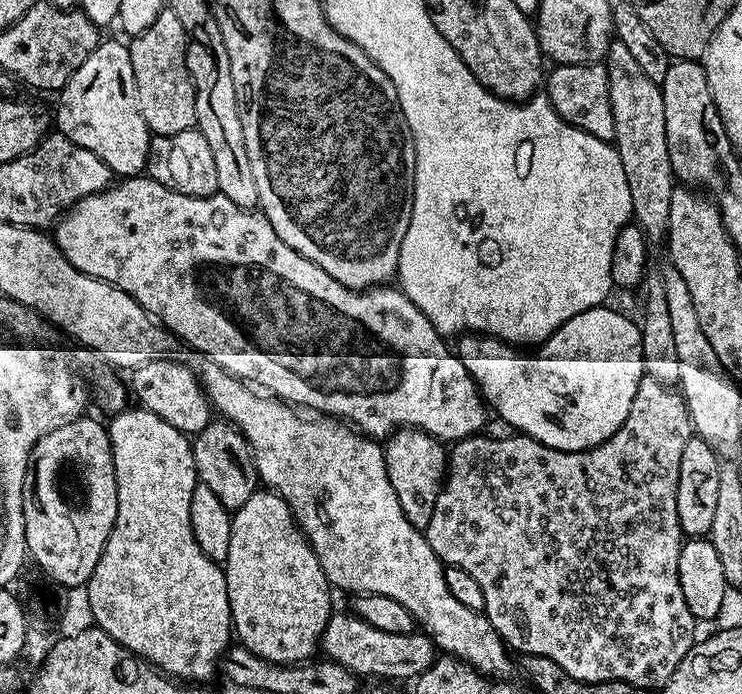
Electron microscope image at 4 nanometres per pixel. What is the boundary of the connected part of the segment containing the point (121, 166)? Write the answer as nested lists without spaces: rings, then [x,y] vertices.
[[[101,39],[100,45],[90,54],[90,58],[86,58],[86,62],[82,62],[82,66],[78,66],[78,70],[74,70],[74,74],[66,82],[66,86],[61,88],[58,93],[60,101],[56,104],[56,120],[54,116],[54,124],[57,124],[59,135],[70,138],[70,142],[78,142],[78,146],[82,146],[86,150],[90,150],[90,154],[98,154],[98,158],[102,158],[102,162],[106,162],[106,166],[110,166],[110,170],[117,177],[127,178],[130,176],[141,175],[148,166],[148,146],[150,143],[150,133],[146,122],[142,118],[142,114],[138,110],[138,94],[136,93],[136,83],[134,82],[134,66],[130,66],[130,50],[128,44],[123,39],[108,40]]]

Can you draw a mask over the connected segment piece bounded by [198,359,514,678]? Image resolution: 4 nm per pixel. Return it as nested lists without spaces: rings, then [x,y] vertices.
[[[201,359],[199,363],[198,375],[200,377],[200,385],[202,385],[204,392],[208,396],[209,404],[223,419],[234,425],[246,438],[248,445],[252,447],[252,459],[256,462],[256,474],[259,483],[265,489],[278,493],[288,503],[296,519],[296,525],[304,531],[308,545],[316,551],[316,557],[326,574],[329,585],[336,590],[341,588],[344,592],[352,592],[351,594],[386,594],[386,598],[394,598],[394,602],[402,602],[402,606],[406,606],[406,610],[410,610],[410,614],[416,619],[417,625],[422,629],[424,635],[432,639],[432,643],[436,645],[441,653],[456,656],[462,662],[469,664],[474,670],[481,672],[483,676],[491,676],[493,678],[511,677],[513,675],[511,673],[512,668],[514,672],[514,660],[508,657],[510,655],[508,645],[504,643],[502,637],[494,630],[494,626],[488,620],[488,617],[484,615],[483,611],[475,612],[474,609],[464,606],[454,598],[453,594],[450,594],[450,589],[444,577],[446,569],[444,561],[438,558],[438,554],[434,554],[427,535],[421,529],[413,526],[410,518],[406,518],[406,514],[402,514],[402,506],[398,506],[398,494],[394,494],[394,486],[390,486],[390,478],[386,474],[383,447],[373,437],[361,435],[357,429],[349,426],[347,423],[323,414],[305,414],[303,411],[297,410],[293,405],[283,400],[277,400],[271,394],[261,394],[255,387],[249,386],[245,381],[239,380],[237,376],[231,376],[229,372],[222,370],[222,366],[218,366],[213,360]]]

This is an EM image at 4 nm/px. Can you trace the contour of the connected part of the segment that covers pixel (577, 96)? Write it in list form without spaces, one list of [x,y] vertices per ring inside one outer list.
[[[603,63],[555,65],[546,76],[546,95],[553,110],[566,122],[570,122],[570,126],[586,130],[586,134],[594,134],[594,138],[599,140],[615,141],[614,110],[610,106],[610,78]]]

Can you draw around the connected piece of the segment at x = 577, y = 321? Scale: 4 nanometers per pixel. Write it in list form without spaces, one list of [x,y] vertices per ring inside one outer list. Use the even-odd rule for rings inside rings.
[[[608,307],[591,308],[570,318],[570,322],[532,351],[517,350],[495,336],[483,334],[461,335],[460,345],[455,345],[454,351],[480,389],[485,405],[512,427],[509,429],[563,452],[585,452],[608,440],[626,422],[634,394],[646,375],[639,323]]]

